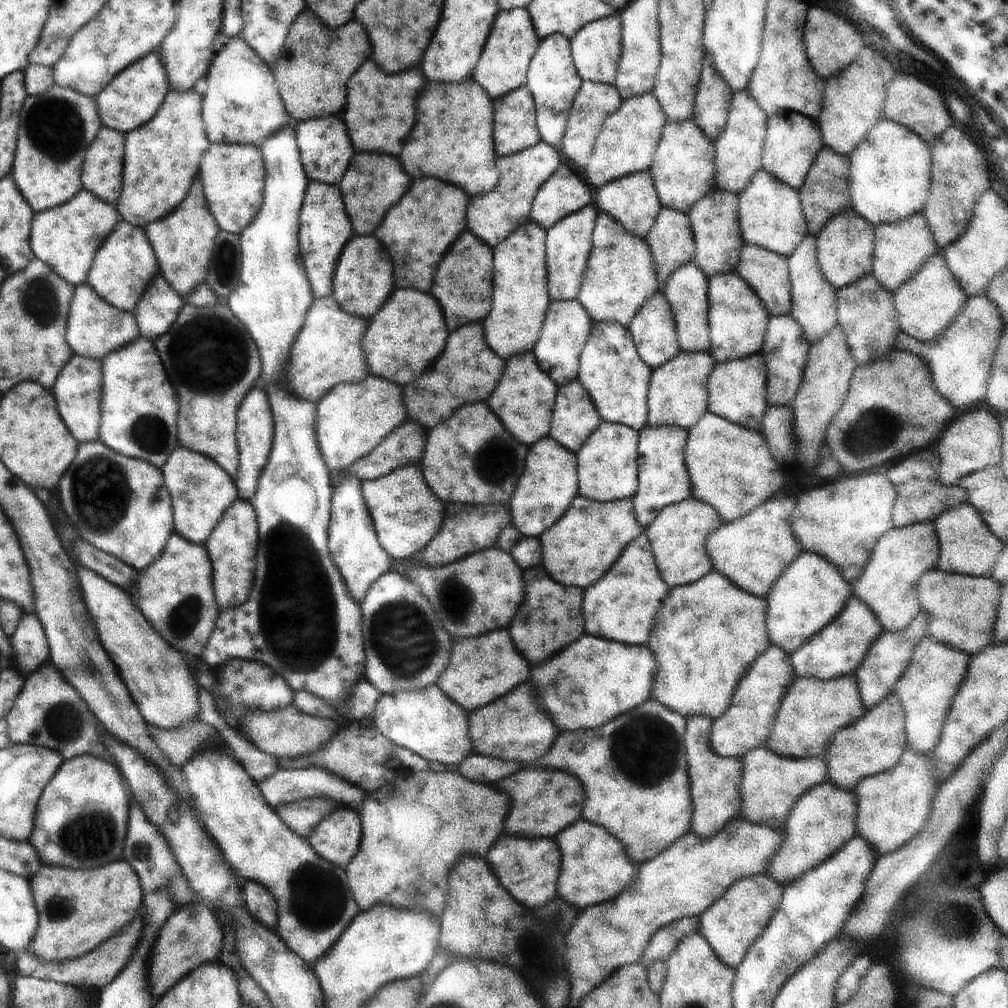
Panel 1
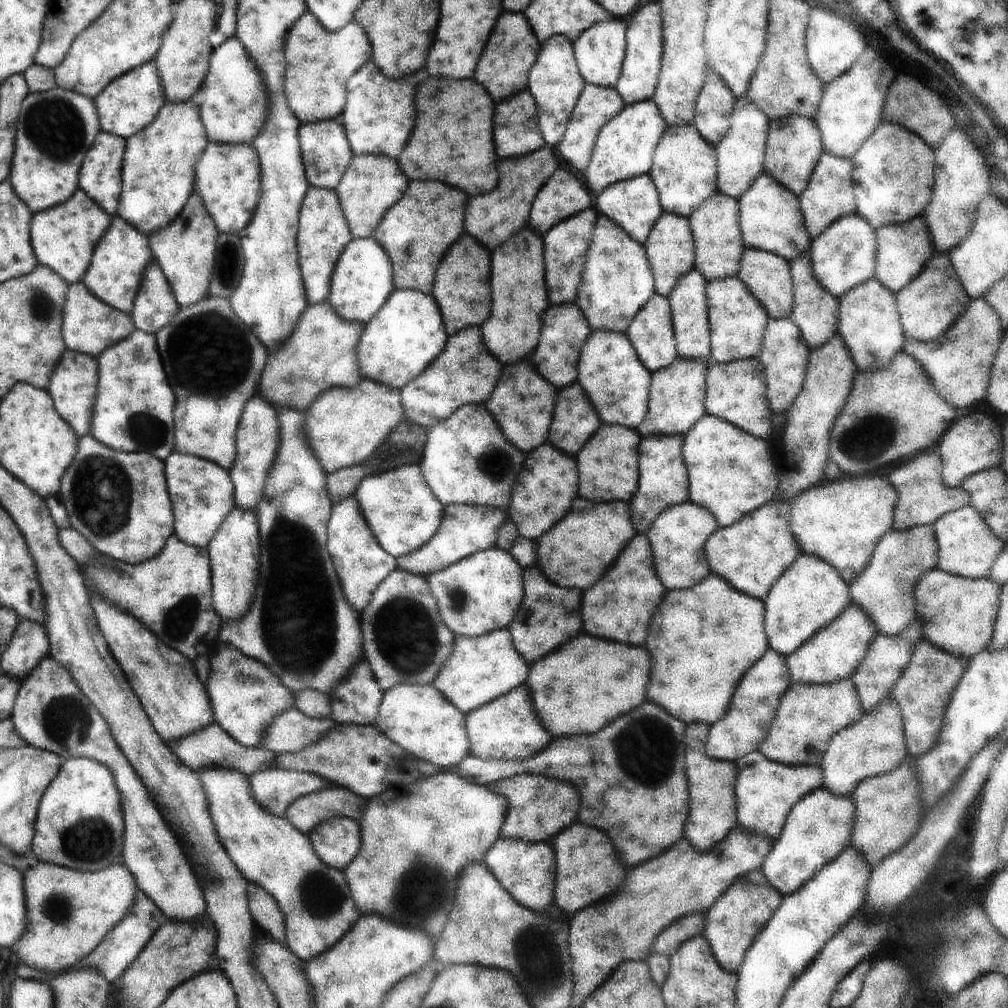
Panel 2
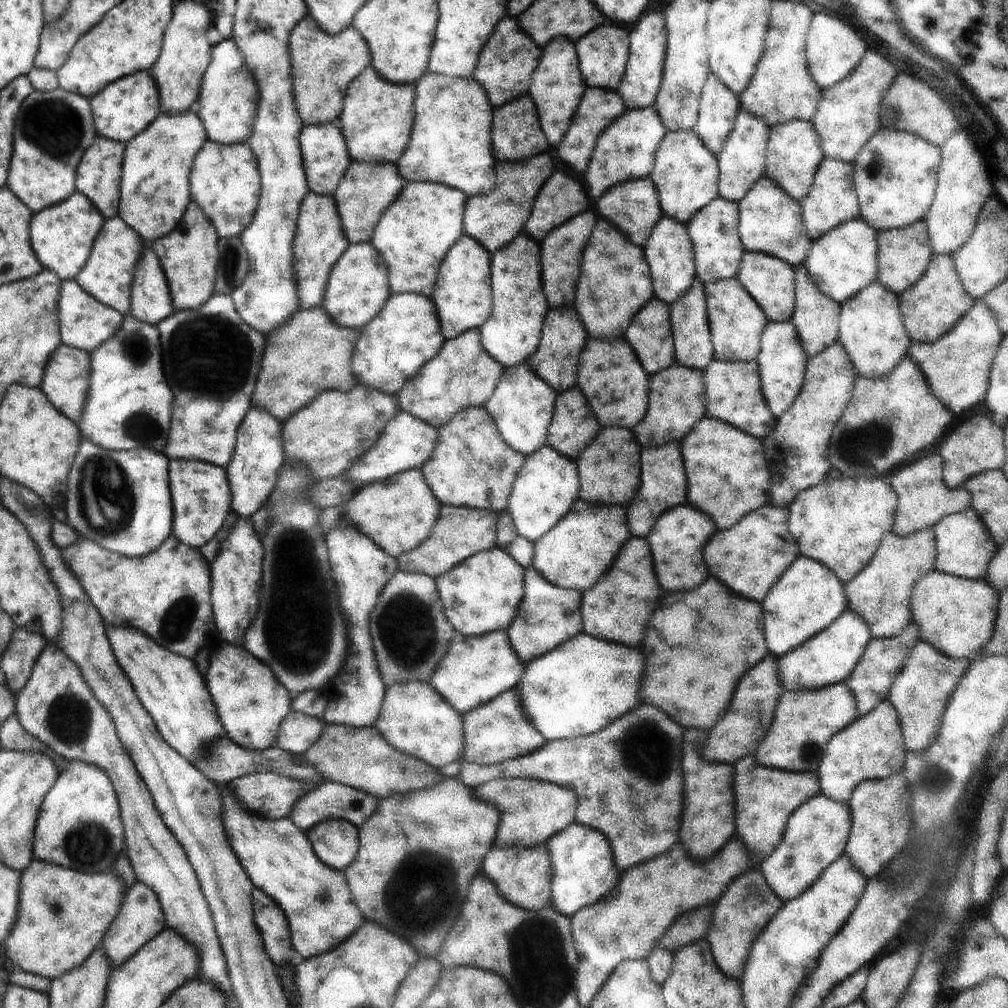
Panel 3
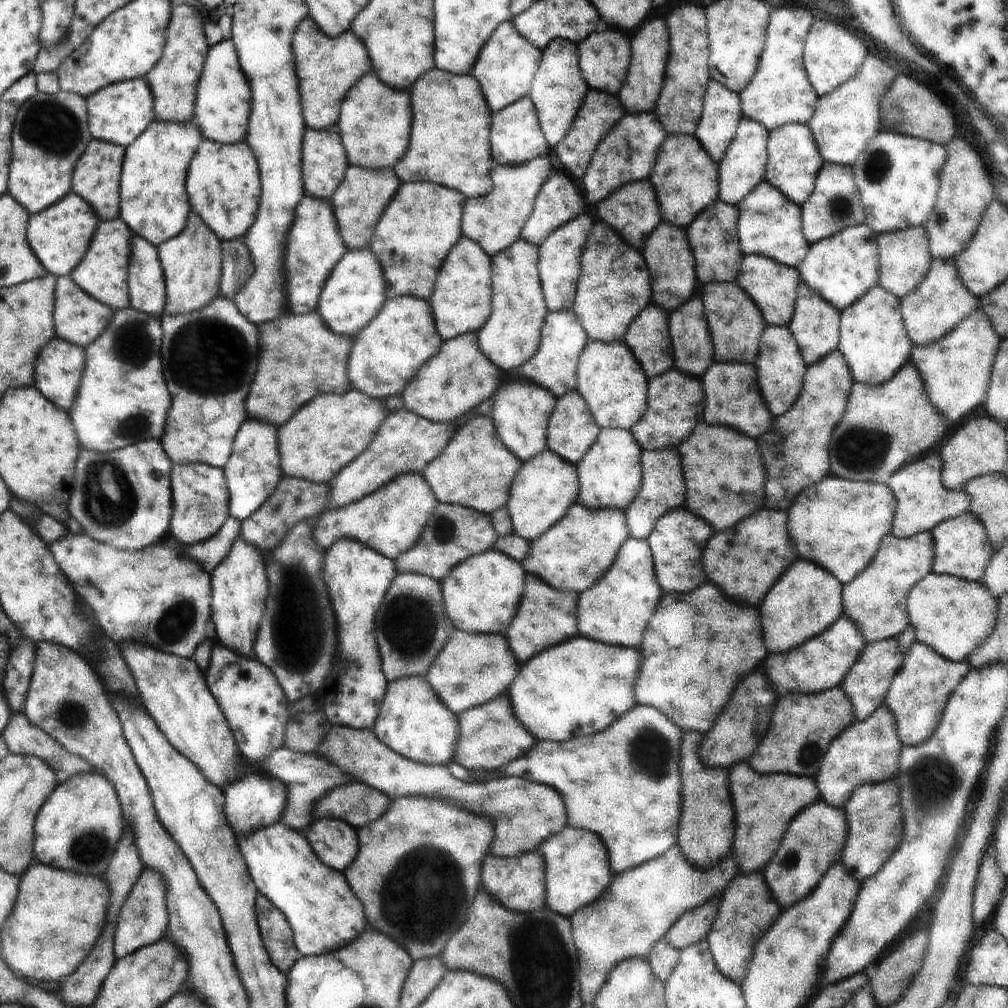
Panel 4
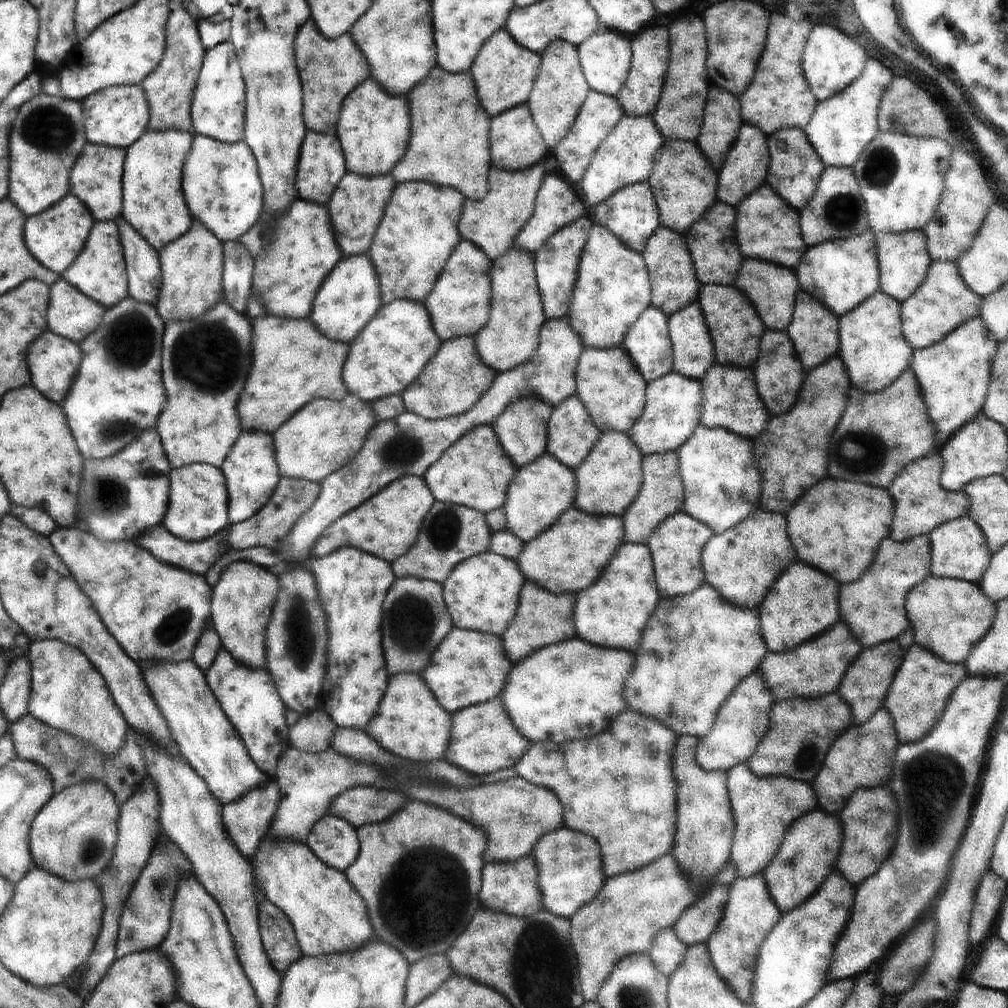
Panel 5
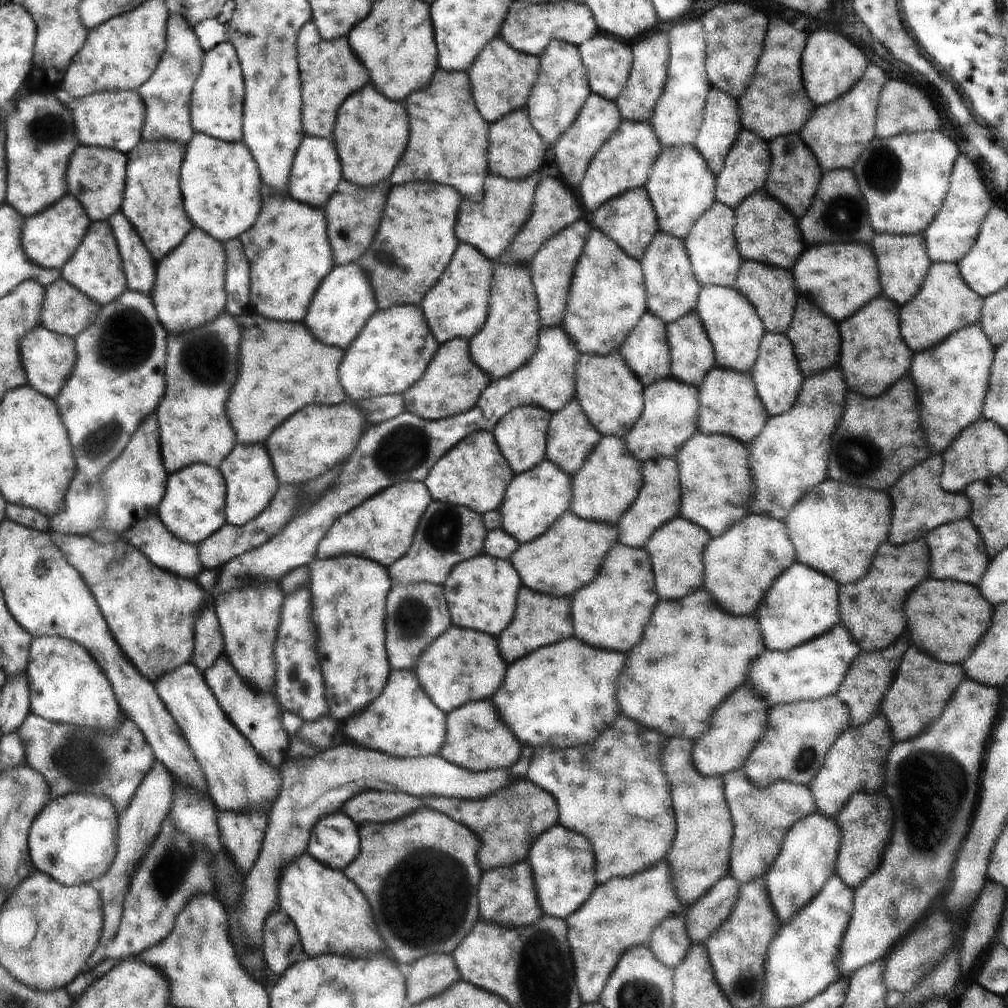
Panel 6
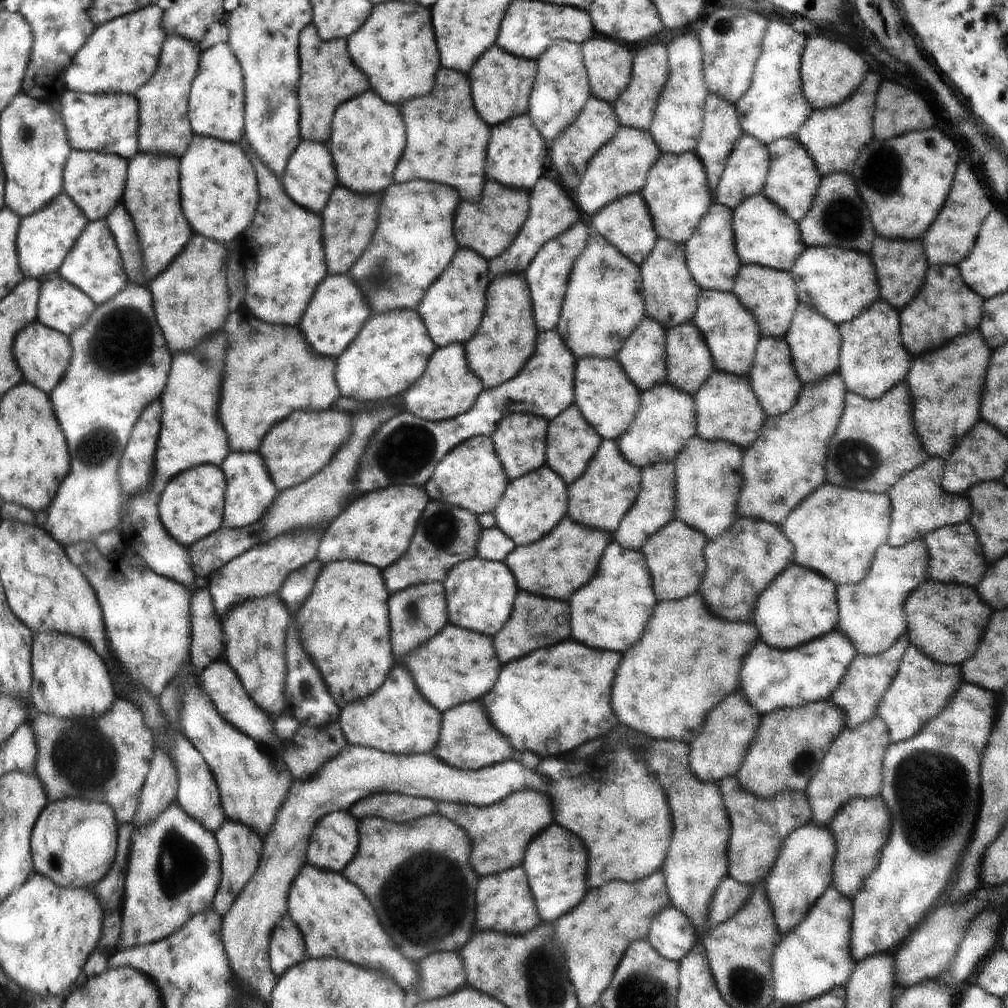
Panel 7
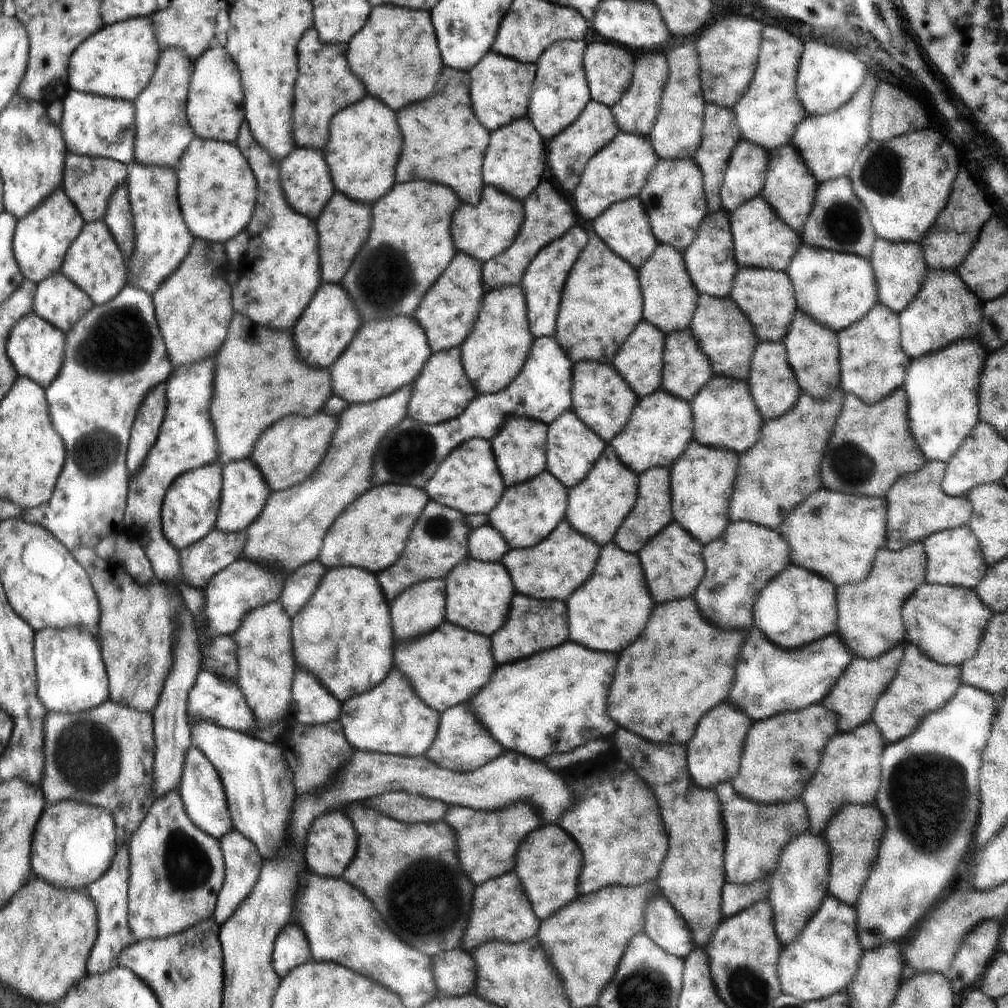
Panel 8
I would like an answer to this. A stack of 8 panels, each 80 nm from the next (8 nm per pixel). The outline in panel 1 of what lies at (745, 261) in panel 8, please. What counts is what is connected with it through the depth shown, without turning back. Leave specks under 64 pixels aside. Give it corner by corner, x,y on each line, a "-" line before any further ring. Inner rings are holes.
764,169
753,178
750,190
746,190
746,194
739,194
740,225
744,241
789,257
806,238
806,222
800,210
798,194
791,186
778,182
776,176

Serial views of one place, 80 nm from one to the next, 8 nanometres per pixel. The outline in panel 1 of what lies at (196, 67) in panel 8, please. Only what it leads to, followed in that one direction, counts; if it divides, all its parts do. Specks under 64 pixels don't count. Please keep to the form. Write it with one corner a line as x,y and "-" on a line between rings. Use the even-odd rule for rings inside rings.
242,37
228,41
224,48
219,49
205,74
206,90
202,96
202,116
212,144
262,146
290,120
274,78
274,67
264,64
262,58
258,58
256,51

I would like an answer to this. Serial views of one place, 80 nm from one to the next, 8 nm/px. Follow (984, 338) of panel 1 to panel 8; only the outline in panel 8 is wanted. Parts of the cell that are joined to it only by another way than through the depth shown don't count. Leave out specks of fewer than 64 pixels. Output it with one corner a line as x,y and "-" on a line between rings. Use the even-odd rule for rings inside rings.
964,339
914,359
908,368
902,388
906,390
910,407
909,428
928,462
947,463
978,424
976,406
980,406
980,396
976,394
979,394
978,382
983,372
980,368
984,360
984,347
974,339

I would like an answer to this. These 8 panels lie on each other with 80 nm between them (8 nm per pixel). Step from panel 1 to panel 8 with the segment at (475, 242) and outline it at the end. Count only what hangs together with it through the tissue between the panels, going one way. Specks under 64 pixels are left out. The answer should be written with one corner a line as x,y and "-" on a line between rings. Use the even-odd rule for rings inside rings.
458,251
452,264
438,277
438,280
422,297
413,318
425,331
433,353
460,348
473,330
485,297
483,263
473,256

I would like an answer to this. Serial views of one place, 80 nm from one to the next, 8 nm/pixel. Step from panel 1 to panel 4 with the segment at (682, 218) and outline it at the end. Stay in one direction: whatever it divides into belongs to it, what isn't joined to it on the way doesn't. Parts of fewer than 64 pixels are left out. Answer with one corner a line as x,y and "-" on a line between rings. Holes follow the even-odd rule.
662,222
662,226
658,226
658,234
649,238
641,253
648,263
649,273
653,275
653,301
658,306
672,312
696,294
696,256
684,229

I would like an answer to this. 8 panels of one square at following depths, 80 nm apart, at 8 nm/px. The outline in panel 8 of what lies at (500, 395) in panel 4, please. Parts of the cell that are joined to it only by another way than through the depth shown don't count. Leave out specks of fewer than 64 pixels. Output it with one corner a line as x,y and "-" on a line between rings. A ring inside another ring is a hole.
510,417
491,445
506,488
530,481
548,468
548,426
544,422
526,417

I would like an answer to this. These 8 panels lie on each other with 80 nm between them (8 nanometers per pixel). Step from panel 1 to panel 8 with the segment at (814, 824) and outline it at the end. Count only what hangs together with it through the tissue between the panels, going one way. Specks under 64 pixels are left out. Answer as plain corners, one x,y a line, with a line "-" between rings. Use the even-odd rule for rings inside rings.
809,830
794,836
783,850
777,870
768,878
770,884
768,901
776,916
777,938
781,939
784,946
797,940
823,903
824,897
829,892
831,864
832,854
825,839
813,835

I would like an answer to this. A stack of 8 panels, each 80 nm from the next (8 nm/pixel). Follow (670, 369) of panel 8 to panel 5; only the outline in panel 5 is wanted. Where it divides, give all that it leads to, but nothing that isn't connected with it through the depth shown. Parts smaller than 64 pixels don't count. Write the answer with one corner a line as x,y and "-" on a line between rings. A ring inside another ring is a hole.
698,300
694,301
692,305
688,305
678,313
669,316
668,327
669,337
673,345
673,370
678,374
684,375
689,379
696,379
701,381
703,376
716,364
716,346
714,346
712,334
708,334
708,324
704,324
703,310

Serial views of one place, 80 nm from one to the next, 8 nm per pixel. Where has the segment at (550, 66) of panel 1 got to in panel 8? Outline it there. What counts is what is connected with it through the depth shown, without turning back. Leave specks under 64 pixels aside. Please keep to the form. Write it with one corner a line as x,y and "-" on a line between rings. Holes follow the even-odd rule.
583,39
577,41
561,40
554,42
545,50
538,65
537,82
534,84
529,102
529,119
542,138
553,139
559,132
568,128
588,102
593,100
593,93
588,88
584,54
590,42

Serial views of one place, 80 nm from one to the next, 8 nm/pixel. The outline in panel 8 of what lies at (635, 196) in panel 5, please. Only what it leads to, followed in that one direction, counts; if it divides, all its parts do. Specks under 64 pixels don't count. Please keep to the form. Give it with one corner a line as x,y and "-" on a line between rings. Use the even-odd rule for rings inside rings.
634,197
625,201
620,201
606,209
592,224
594,232
613,250
629,262
636,270
641,266
646,266
646,261
650,262
650,257
658,254
656,248
656,237
651,229
651,224
642,206
639,197

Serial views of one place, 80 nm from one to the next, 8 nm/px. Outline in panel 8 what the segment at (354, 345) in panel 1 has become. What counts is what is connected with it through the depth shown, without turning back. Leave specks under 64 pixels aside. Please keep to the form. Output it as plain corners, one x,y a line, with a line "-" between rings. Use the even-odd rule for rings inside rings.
234,313
227,341
215,360
218,370
210,412
214,414
213,426
218,426
217,442
222,442
222,458
218,460
222,466
232,461
250,459
261,433
270,425
290,415
313,417
314,414
322,412
325,402
333,396
329,370
310,367
300,362
291,331
276,332
258,326
256,334
254,322
250,322
242,314

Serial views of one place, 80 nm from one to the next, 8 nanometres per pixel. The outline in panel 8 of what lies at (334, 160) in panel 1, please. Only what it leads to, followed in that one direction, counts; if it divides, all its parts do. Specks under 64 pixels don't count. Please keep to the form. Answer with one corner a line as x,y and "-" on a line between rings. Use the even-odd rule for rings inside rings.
294,148
281,160
280,183
289,205
301,215
316,222
321,217
322,211
336,192
333,185
332,172
325,161
325,155
316,149

